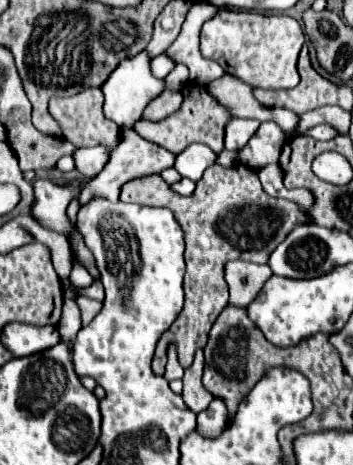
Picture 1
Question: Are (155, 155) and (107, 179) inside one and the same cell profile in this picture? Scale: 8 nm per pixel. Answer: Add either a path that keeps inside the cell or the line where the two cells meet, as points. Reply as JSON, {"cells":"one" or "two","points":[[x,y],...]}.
{"cells":"one","points":[[116,161]]}

